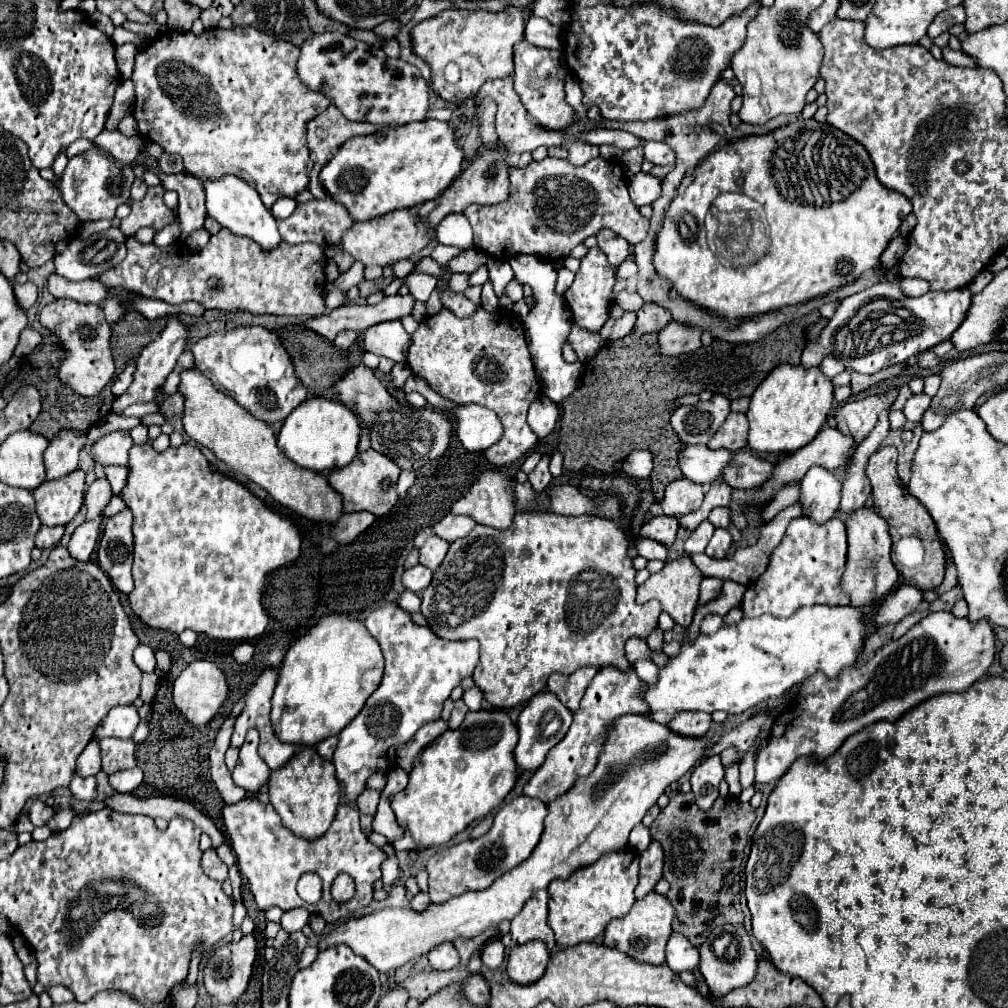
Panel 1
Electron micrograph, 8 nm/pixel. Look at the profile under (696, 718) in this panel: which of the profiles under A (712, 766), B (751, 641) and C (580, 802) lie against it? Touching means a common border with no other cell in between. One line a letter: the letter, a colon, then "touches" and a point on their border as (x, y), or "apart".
A: apart
B: touches (689, 709)
C: touches (686, 735)

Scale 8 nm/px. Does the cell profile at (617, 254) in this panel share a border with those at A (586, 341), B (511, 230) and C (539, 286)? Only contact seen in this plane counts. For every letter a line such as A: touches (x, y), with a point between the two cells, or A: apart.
A: apart
B: touches (615, 233)
C: apart

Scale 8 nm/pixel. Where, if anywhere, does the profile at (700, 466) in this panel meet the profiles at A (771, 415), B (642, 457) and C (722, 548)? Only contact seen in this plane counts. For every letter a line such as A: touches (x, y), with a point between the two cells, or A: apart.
A: apart
B: apart
C: apart

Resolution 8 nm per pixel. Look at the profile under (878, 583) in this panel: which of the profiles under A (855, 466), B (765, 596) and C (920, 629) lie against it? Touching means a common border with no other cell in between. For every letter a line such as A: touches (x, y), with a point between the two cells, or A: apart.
A: touches (854, 509)
B: touches (845, 562)
C: apart

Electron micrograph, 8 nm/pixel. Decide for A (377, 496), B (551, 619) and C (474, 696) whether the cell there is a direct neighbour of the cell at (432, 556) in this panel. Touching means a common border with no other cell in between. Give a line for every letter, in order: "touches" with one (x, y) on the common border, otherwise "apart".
A: apart
B: touches (444, 557)
C: apart

